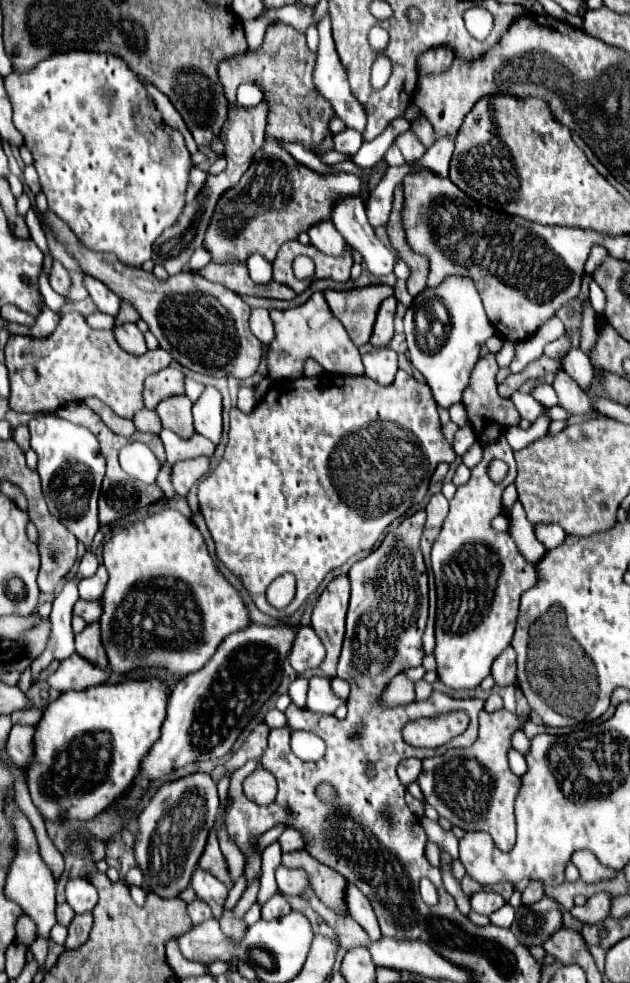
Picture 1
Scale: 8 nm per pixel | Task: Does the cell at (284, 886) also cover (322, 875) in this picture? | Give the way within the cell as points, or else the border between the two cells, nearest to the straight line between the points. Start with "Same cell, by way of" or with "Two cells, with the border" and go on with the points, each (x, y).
Two cells, with the border (283, 864), (286, 865), (286, 868), (305, 870), (307, 877), (310, 879), (311, 889)

